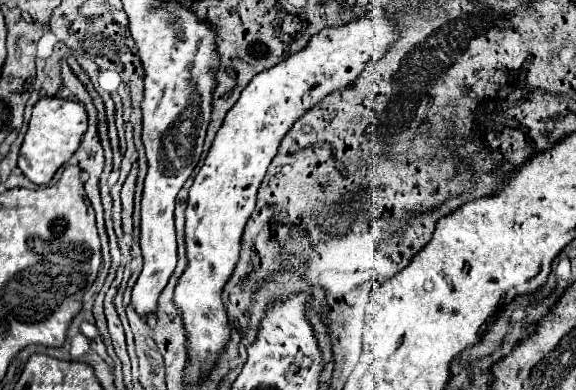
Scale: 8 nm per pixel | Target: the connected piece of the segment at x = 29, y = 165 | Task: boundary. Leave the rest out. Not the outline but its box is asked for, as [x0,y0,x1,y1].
[18,97,88,185]

